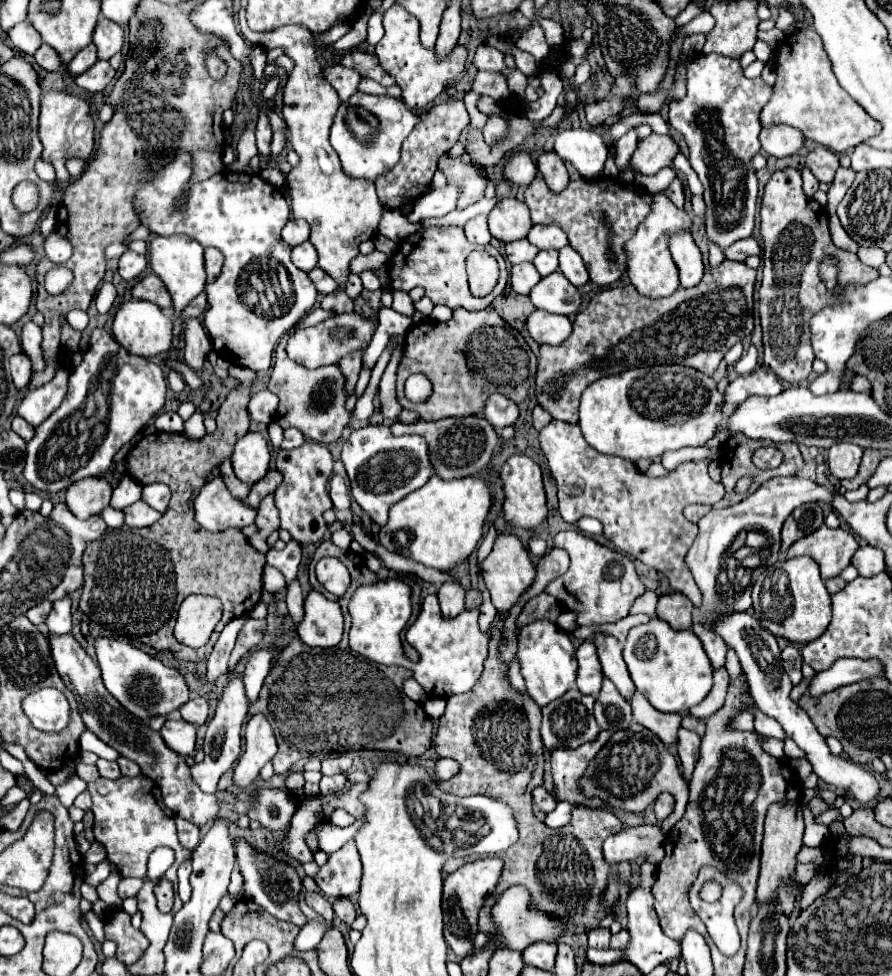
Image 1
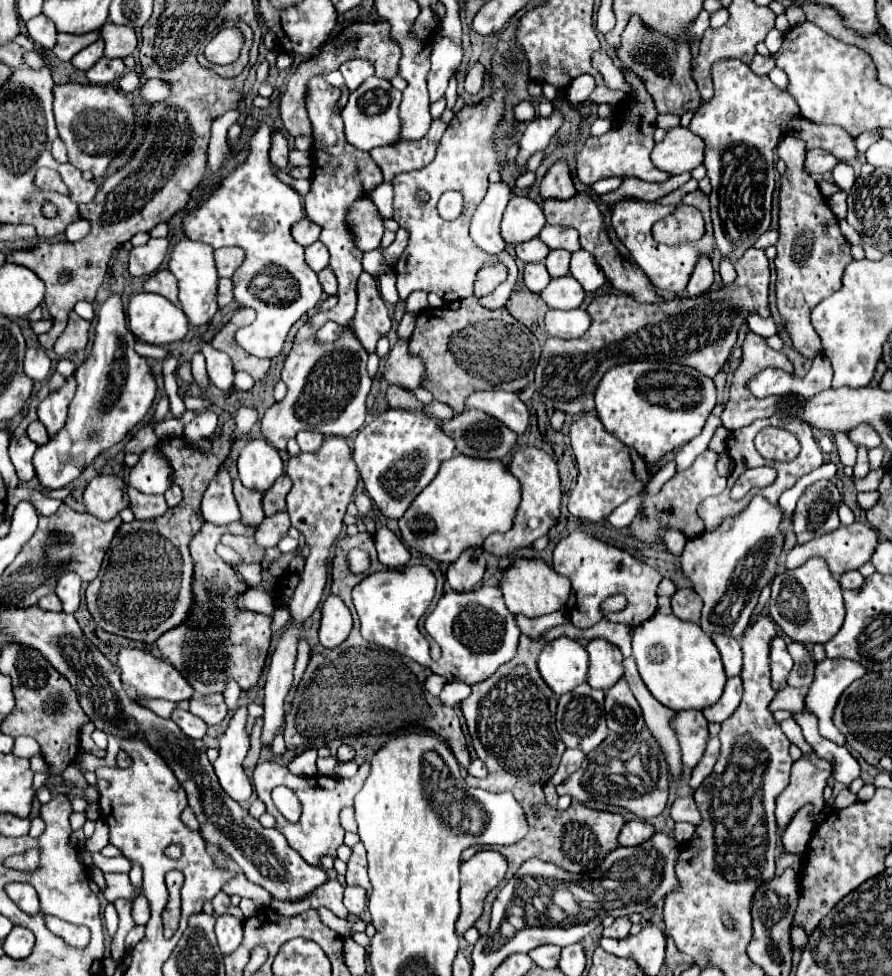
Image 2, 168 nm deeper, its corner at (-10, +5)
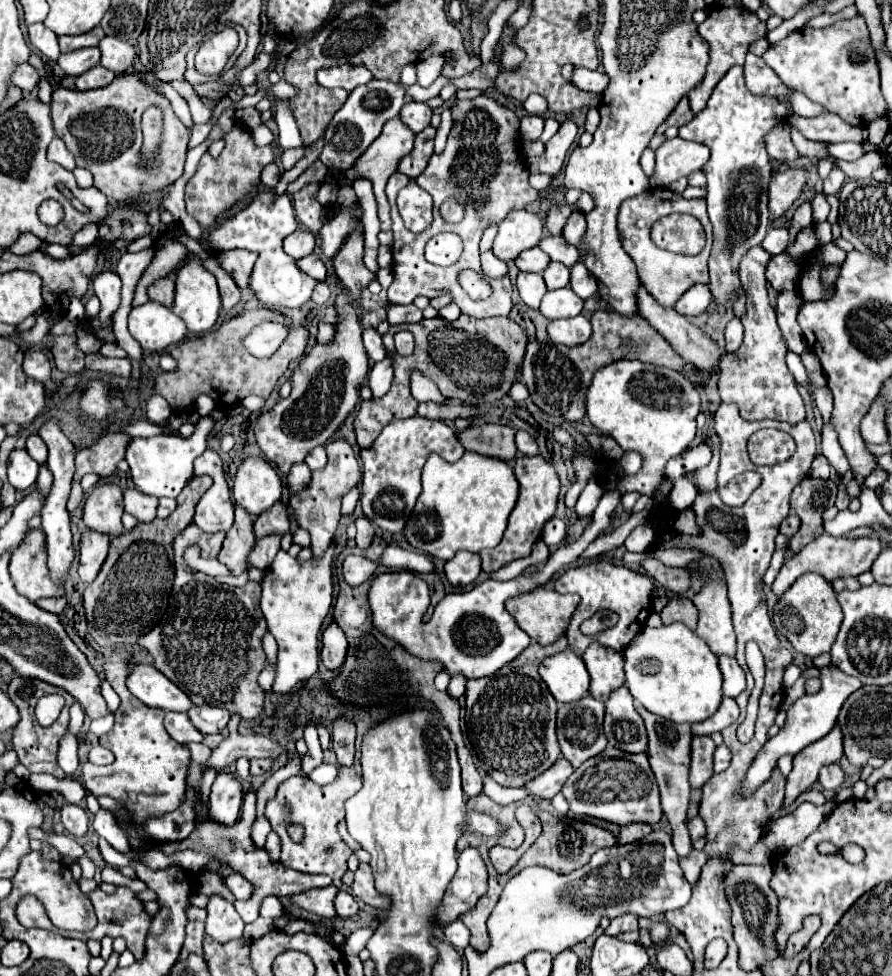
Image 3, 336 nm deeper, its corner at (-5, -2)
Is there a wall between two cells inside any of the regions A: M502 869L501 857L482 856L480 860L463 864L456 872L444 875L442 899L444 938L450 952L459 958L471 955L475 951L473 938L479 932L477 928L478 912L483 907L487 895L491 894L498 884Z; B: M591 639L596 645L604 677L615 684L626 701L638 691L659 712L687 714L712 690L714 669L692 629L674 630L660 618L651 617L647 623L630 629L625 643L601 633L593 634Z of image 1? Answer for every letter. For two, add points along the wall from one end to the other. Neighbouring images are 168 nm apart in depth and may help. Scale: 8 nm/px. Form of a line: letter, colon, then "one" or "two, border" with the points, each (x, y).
A: one
B: two, border (623, 643), (622, 659), (637, 690)

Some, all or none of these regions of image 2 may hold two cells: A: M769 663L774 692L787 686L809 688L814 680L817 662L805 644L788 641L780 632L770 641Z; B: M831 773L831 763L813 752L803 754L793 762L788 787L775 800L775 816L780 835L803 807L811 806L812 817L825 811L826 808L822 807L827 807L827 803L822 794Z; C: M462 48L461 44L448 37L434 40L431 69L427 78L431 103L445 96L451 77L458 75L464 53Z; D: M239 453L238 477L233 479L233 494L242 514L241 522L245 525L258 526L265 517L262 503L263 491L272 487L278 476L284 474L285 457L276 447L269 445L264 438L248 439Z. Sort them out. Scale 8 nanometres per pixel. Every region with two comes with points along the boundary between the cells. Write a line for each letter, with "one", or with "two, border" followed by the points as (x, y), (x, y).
A: two, border (788, 641), (786, 650), (791, 657), (792, 668), (787, 676), (787, 685)
B: one
C: one
D: two, border (239, 477), (239, 480), (246, 487), (262, 492)

